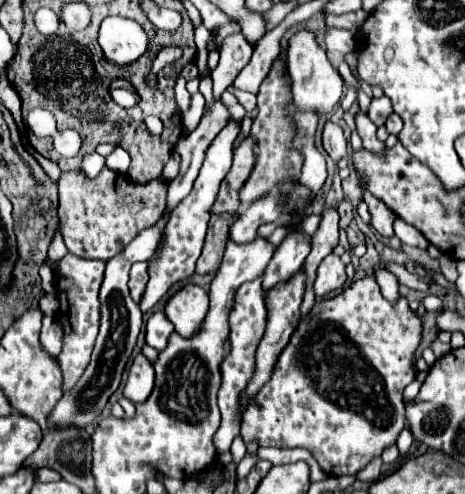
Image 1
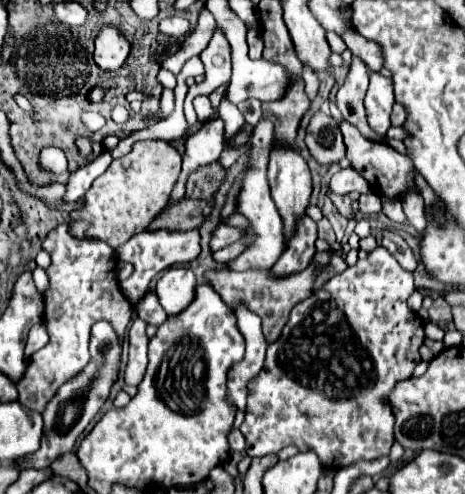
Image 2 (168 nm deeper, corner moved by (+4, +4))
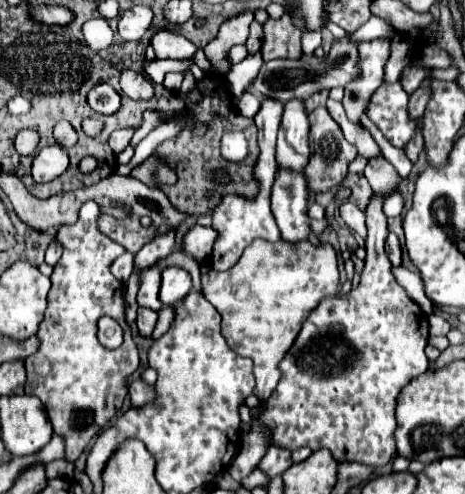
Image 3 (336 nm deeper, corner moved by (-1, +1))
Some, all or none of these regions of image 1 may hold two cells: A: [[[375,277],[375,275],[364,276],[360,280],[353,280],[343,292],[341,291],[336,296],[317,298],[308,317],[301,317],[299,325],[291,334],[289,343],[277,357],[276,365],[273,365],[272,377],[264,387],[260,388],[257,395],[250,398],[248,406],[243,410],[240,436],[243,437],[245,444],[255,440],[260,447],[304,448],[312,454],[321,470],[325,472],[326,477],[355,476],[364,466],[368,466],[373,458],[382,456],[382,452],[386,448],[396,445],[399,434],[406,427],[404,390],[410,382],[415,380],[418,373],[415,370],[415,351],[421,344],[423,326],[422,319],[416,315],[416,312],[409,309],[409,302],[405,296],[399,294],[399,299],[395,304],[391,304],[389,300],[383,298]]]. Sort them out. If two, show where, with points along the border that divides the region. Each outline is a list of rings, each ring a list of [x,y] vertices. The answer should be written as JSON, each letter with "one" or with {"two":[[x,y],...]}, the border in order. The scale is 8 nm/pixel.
{"A":"one"}

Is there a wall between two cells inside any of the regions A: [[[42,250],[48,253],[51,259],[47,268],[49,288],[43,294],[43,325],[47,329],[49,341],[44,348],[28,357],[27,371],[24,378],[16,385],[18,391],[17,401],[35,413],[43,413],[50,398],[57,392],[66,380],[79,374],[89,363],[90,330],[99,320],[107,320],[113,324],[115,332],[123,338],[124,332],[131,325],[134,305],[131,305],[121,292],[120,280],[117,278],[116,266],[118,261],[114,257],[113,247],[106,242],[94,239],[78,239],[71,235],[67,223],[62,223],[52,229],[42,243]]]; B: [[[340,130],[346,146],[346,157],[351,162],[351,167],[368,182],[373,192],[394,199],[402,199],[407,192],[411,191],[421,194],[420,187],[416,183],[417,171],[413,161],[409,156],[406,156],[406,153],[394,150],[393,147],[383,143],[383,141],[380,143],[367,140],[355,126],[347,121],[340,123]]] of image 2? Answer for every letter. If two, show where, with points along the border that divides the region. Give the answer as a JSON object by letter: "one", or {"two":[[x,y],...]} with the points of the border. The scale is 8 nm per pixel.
{"A":"one","B":"one"}

